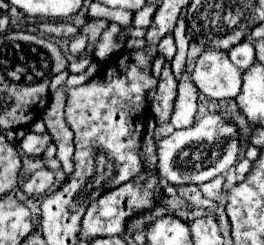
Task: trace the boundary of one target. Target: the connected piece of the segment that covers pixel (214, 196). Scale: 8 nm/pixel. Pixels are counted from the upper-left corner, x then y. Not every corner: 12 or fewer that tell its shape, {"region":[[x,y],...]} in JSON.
{"region":[[224,176],[200,184],[200,190],[210,200],[222,196]]}

